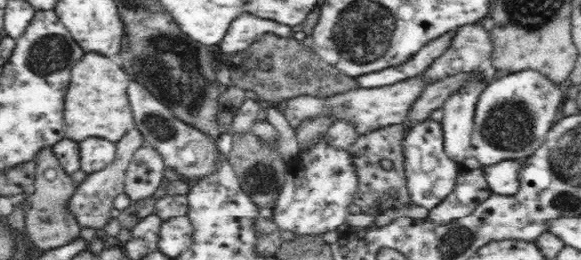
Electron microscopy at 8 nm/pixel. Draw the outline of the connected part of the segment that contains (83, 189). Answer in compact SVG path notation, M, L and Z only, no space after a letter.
M137 129L130 130L121 140L116 144L115 159L100 169L99 172L93 172L91 175L87 174L85 179L76 186L75 193L72 198L66 203L68 212L76 219L80 229L85 227L92 227L93 229L103 228L109 221L109 213L113 209L113 199L120 193L124 193L124 181L127 177L127 169L131 165L133 157L139 149L144 147L145 137Z

